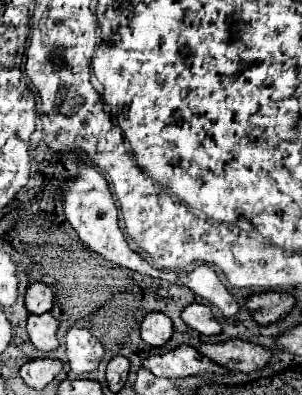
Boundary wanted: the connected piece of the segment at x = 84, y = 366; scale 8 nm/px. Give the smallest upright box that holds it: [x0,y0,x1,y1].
[66,329,104,375]

